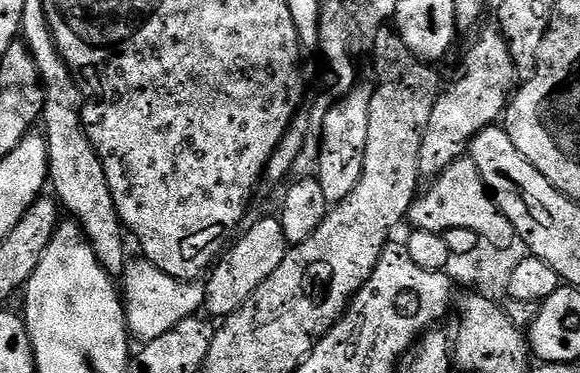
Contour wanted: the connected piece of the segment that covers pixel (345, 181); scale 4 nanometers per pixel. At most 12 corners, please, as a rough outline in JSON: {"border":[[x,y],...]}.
{"border":[[374,85],[328,109],[317,179],[328,205],[353,194],[365,166]]}

